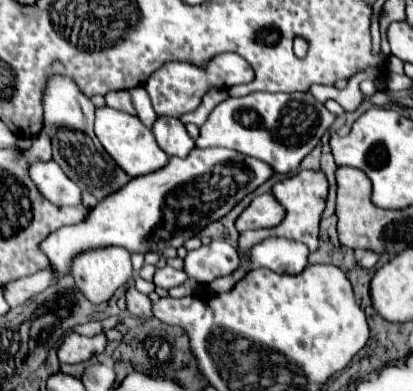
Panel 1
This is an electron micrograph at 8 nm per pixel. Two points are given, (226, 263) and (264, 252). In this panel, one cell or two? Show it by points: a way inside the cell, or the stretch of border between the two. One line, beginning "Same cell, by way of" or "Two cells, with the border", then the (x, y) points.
Two cells, with the border (207, 285), (211, 284), (215, 279), (231, 275), (231, 273), (234, 273), (240, 267), (241, 255)

